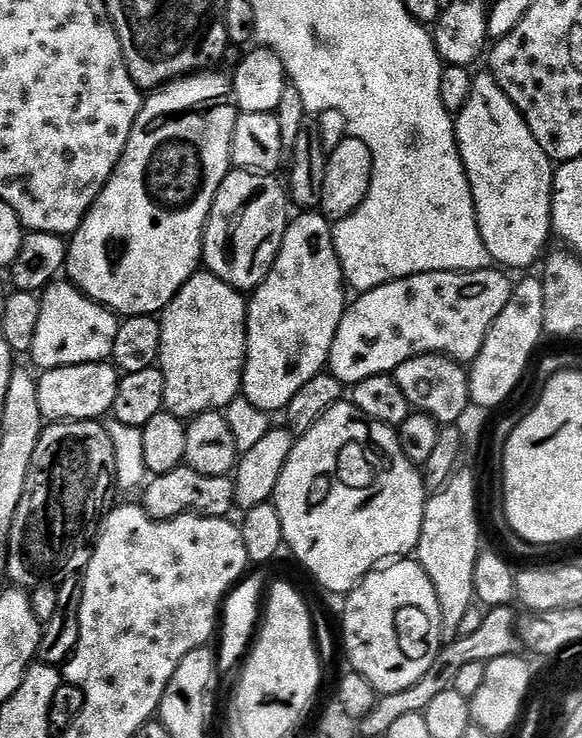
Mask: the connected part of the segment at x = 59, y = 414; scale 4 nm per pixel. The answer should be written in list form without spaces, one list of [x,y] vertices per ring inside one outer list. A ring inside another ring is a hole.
[[[111,363],[71,364],[61,368],[49,368],[39,373],[38,406],[45,421],[95,420],[107,417],[114,406],[114,394],[118,394],[120,376]]]

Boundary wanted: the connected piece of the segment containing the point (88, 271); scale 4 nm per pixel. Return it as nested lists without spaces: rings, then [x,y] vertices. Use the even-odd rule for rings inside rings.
[[[201,70],[195,74],[189,74],[168,81],[167,84],[160,85],[159,88],[149,91],[143,97],[140,113],[130,130],[130,138],[124,147],[124,153],[116,168],[112,171],[112,177],[104,182],[104,187],[96,193],[96,201],[84,215],[84,221],[76,227],[67,241],[68,258],[66,261],[66,276],[71,283],[75,284],[81,292],[90,300],[95,300],[97,304],[104,305],[105,308],[125,316],[156,316],[164,311],[165,306],[178,294],[178,290],[193,276],[201,267],[204,255],[204,225],[208,223],[208,215],[212,209],[212,203],[216,197],[216,192],[220,189],[220,183],[228,177],[232,162],[232,135],[238,109],[233,103],[232,76],[223,76],[220,72],[213,70]]]

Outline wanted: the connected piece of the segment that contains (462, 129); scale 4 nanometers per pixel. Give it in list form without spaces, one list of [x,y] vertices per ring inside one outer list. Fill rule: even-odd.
[[[490,74],[483,75],[473,75],[472,89],[466,98],[466,106],[462,106],[462,110],[455,117],[456,145],[460,148],[464,173],[470,182],[476,225],[482,234],[482,242],[486,242],[486,250],[490,250],[492,259],[497,265],[505,264],[500,265],[505,269],[528,268],[536,259],[537,261],[541,259],[542,253],[549,247],[548,235],[551,237],[554,232],[552,227],[554,164],[542,150],[542,146],[534,142],[530,126],[526,126],[514,102],[510,102],[510,98],[506,98],[503,90],[496,85],[495,78]]]

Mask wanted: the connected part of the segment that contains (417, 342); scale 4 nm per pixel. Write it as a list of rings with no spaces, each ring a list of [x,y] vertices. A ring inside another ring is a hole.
[[[495,267],[483,268],[477,272],[419,272],[413,276],[407,276],[401,280],[395,280],[389,284],[378,286],[369,292],[359,293],[355,297],[356,301],[349,303],[344,310],[344,316],[340,320],[338,330],[334,334],[334,342],[330,346],[330,354],[328,355],[327,371],[332,373],[334,378],[338,378],[340,383],[345,386],[351,386],[362,382],[362,378],[370,378],[371,376],[383,376],[385,374],[395,373],[398,366],[402,366],[402,362],[406,362],[412,356],[420,356],[423,354],[439,354],[442,356],[450,356],[457,362],[471,362],[482,350],[482,346],[486,342],[486,334],[490,330],[490,326],[498,318],[498,314],[502,314],[502,310],[506,306],[506,302],[510,302],[510,294],[512,293],[514,284],[510,279],[507,280],[503,276],[503,271],[497,270]]]

